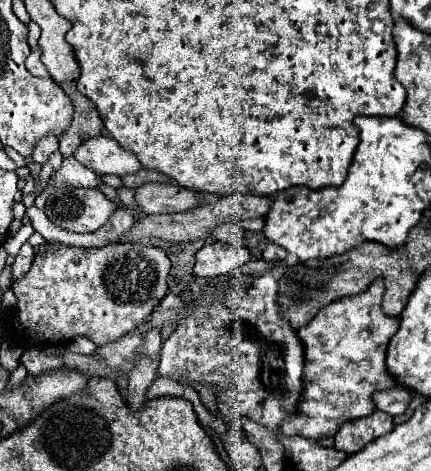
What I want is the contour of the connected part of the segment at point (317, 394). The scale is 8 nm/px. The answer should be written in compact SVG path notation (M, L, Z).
M375 279L367 291L329 303L299 329L305 343L305 399L301 401L301 411L297 411L301 417L285 419L281 425L285 435L333 437L343 423L375 411L375 391L395 385L385 361L387 345L399 329L399 319L381 311L383 295L385 283Z

